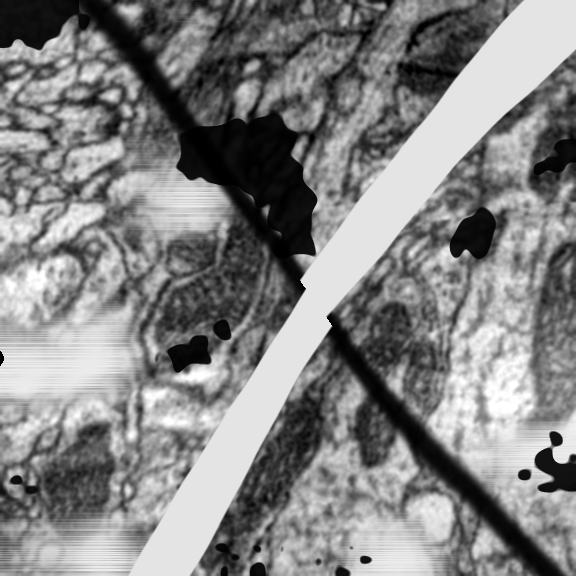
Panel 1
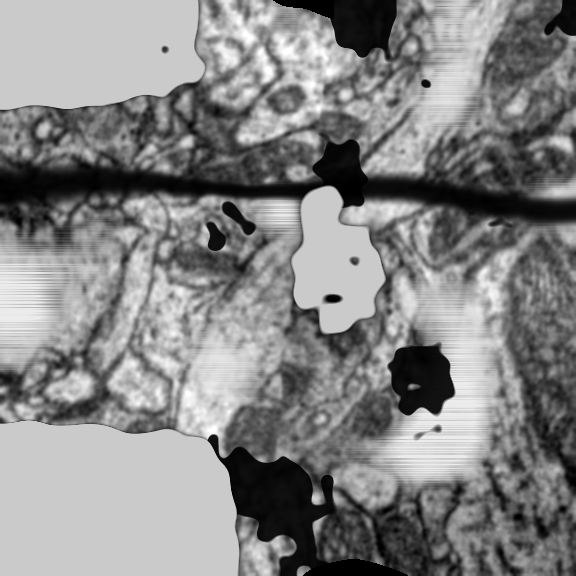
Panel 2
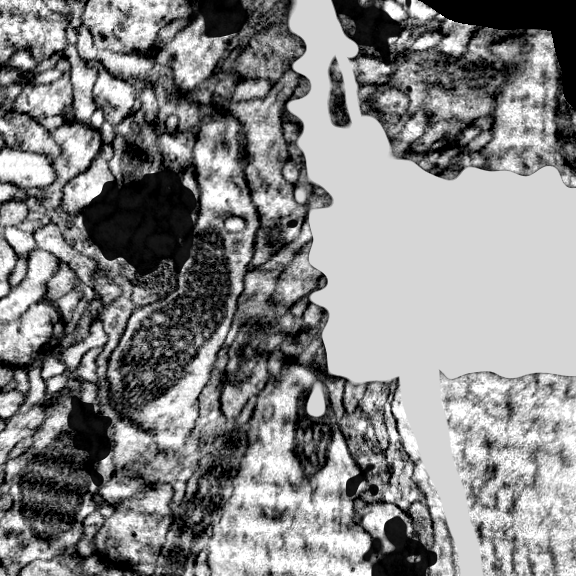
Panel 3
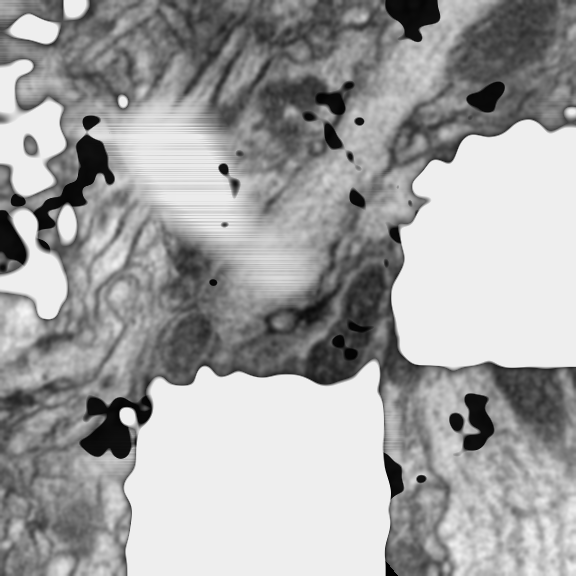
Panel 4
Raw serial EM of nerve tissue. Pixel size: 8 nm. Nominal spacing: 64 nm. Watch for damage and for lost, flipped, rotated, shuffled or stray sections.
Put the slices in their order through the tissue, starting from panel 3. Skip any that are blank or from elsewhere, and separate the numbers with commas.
3, 1, 4, 2

